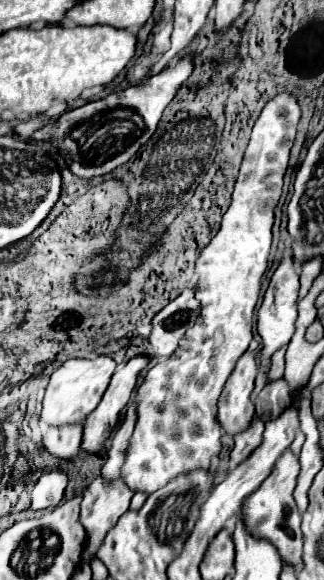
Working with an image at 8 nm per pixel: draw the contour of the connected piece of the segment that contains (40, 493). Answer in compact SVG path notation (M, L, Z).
M60 471L44 473L38 479L36 487L32 489L32 505L30 505L30 509L42 511L42 509L56 507L64 497L66 483L68 483L68 477L64 473L60 473Z

